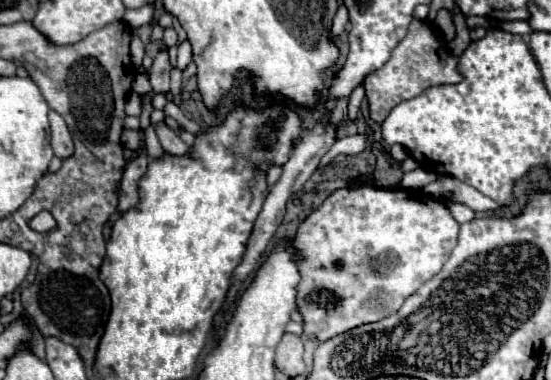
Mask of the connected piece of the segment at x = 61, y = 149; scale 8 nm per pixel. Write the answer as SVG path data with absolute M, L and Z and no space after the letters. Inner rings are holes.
M55 111L49 113L49 121L51 121L51 145L53 145L55 155L59 159L71 157L73 155L73 139L71 139L71 133L67 129L67 123Z

